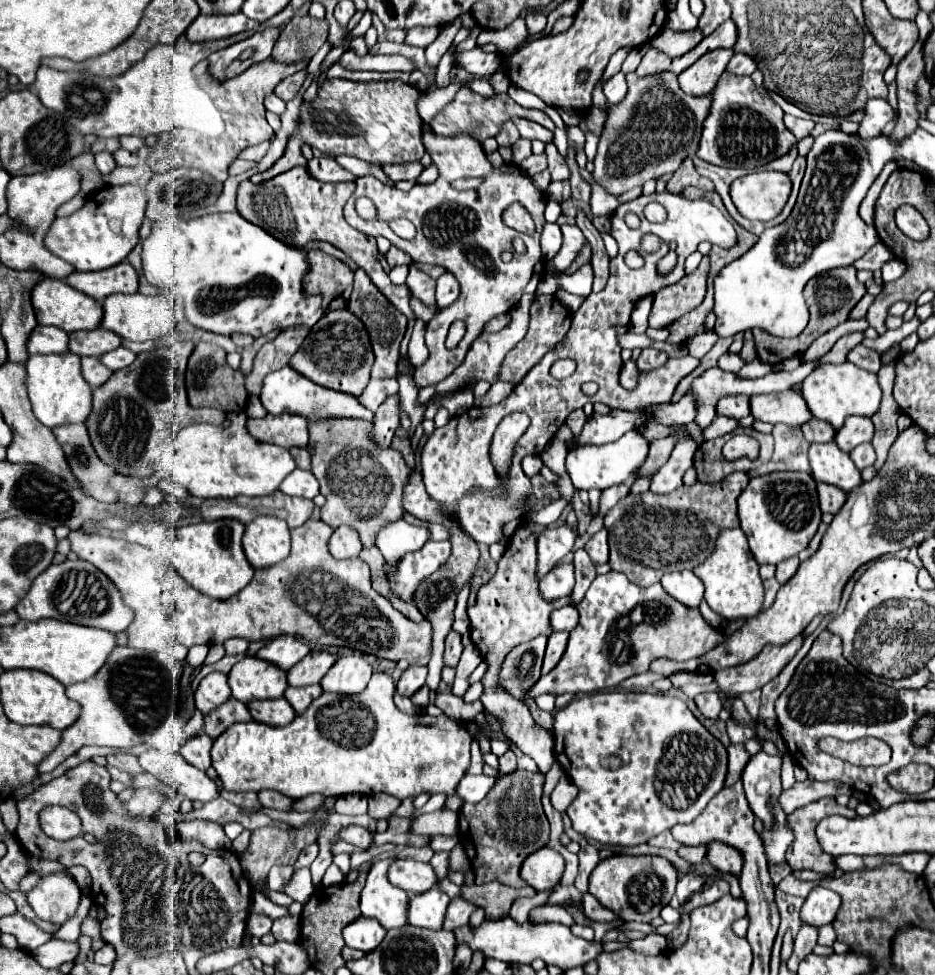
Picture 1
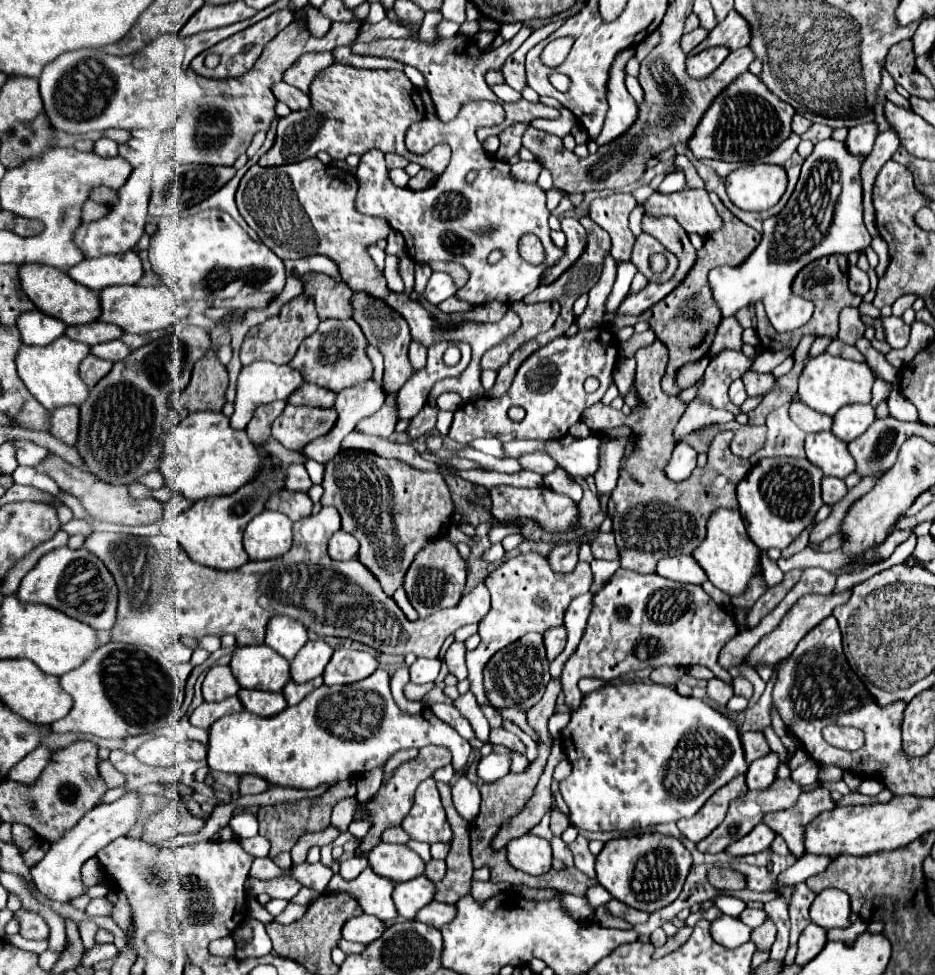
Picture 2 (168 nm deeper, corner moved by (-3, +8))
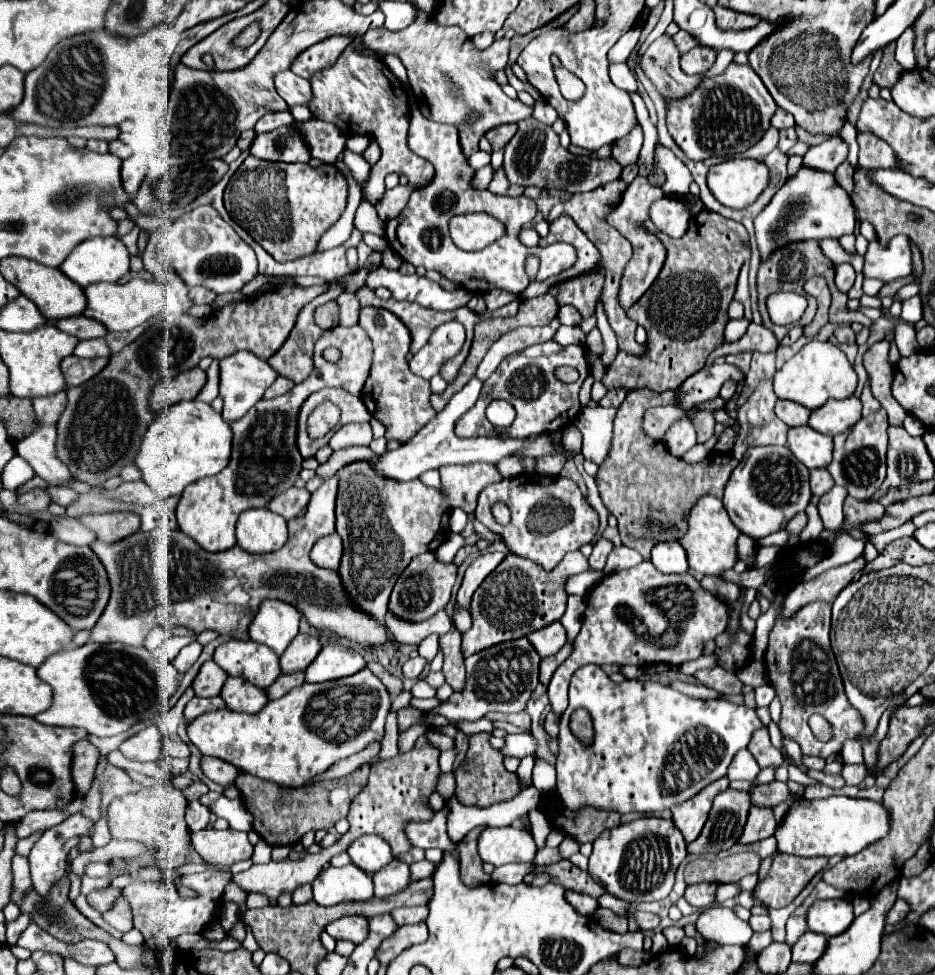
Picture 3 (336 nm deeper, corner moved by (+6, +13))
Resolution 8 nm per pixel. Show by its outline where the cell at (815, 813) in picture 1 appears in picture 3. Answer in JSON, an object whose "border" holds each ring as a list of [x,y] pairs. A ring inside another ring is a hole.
{"border":[[[769,782],[769,784],[751,786],[749,794],[751,794],[751,802],[755,806],[769,806],[769,808],[773,808],[779,802],[789,798],[789,790],[787,790],[785,782]]]}

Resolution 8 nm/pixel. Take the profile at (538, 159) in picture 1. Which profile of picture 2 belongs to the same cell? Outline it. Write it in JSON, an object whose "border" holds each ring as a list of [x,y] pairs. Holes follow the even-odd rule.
{"border":[[[518,161],[512,165],[512,173],[516,173],[516,177],[524,179],[524,181],[536,181],[540,175],[540,163],[536,161]]]}

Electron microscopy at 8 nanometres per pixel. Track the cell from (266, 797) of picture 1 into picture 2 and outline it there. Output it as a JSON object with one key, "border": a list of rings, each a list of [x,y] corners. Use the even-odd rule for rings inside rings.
{"border":[[[248,775],[248,777],[240,777],[240,795],[252,795],[252,793],[262,793],[266,791],[270,785],[268,781],[256,777],[256,775]]]}

